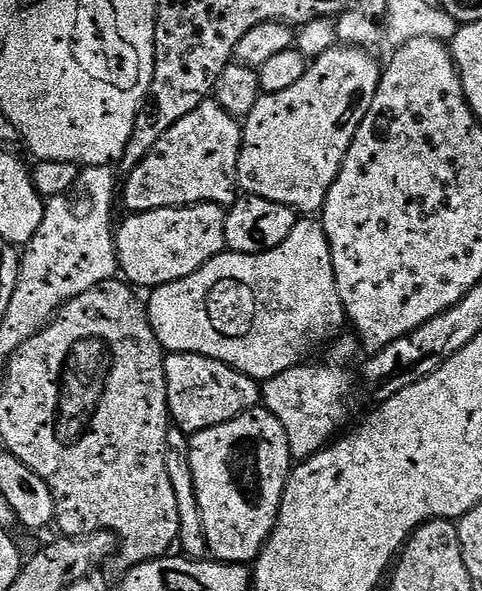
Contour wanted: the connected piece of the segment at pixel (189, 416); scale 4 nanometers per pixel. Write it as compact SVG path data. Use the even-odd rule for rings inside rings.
M173 352L164 357L164 373L166 374L166 394L168 395L168 415L171 423L181 428L185 434L201 432L207 428L218 426L222 422L230 422L238 418L238 414L249 412L262 400L262 388L251 376L242 374L237 368L226 366L214 358L206 358L189 352Z

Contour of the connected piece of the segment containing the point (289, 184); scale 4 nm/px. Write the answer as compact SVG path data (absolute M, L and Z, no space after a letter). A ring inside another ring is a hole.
M351 46L331 48L330 50L326 50L326 54L322 54L317 60L311 61L305 67L302 78L298 78L298 82L294 82L294 86L290 86L281 92L269 92L261 95L260 101L254 106L254 110L250 110L250 114L243 117L242 120L240 153L238 154L238 174L236 175L236 183L241 193L257 196L258 198L266 198L270 202L285 204L293 208L297 214L316 214L323 209L326 202L326 194L330 190L332 183L336 180L338 170L350 150L350 142L354 138L354 134L358 130L362 118L366 118L366 110L370 110L370 102L374 102L374 94L380 85L382 64L381 61L376 61L372 55L371 51L363 48L354 48Z

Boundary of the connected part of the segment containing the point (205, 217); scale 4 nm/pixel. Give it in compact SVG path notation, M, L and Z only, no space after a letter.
M186 204L182 208L159 208L149 212L134 212L125 217L121 224L119 221L115 229L116 262L119 275L137 289L151 290L158 286L166 286L170 282L179 282L182 278L194 274L194 270L210 262L226 248L228 214L218 204Z

